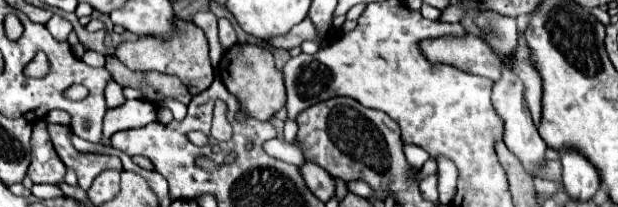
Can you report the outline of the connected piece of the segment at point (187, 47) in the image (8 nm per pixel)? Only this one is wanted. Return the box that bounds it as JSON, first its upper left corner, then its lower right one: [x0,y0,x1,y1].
[115,19,213,95]

